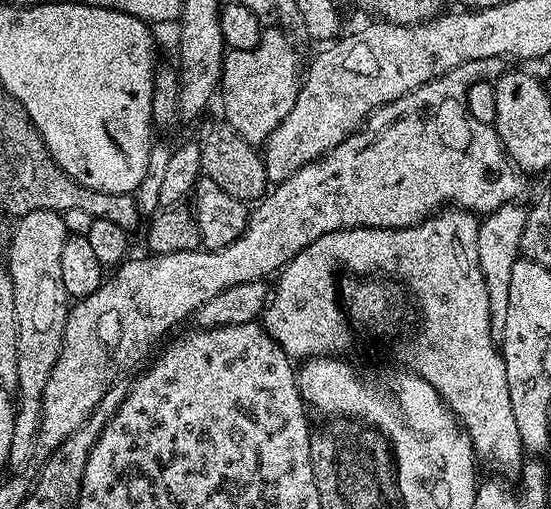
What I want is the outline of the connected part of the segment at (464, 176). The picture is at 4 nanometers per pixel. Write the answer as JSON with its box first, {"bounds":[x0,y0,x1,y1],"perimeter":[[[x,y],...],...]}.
{"bounds":[36,57,526,455],"perimeter":[[[500,57],[468,61],[373,110],[365,124],[331,152],[307,163],[286,181],[276,182],[268,190],[270,201],[265,213],[254,208],[239,239],[227,243],[227,247],[198,247],[178,253],[130,256],[121,261],[115,269],[117,274],[110,281],[108,278],[95,292],[80,298],[70,308],[63,327],[59,359],[55,359],[51,379],[47,379],[47,387],[43,387],[36,452],[41,455],[53,453],[55,447],[59,447],[59,443],[95,411],[99,399],[103,399],[113,382],[125,375],[121,373],[135,368],[164,333],[184,317],[192,318],[207,299],[215,299],[215,295],[227,291],[227,287],[268,278],[268,273],[276,274],[292,257],[299,255],[299,251],[315,243],[319,235],[340,229],[402,229],[406,225],[416,225],[418,220],[425,220],[446,207],[484,215],[514,204],[525,189],[526,178],[506,155],[497,130],[487,123],[479,123],[467,107],[467,90],[471,85],[476,81],[496,82],[506,69],[506,62]]]}

